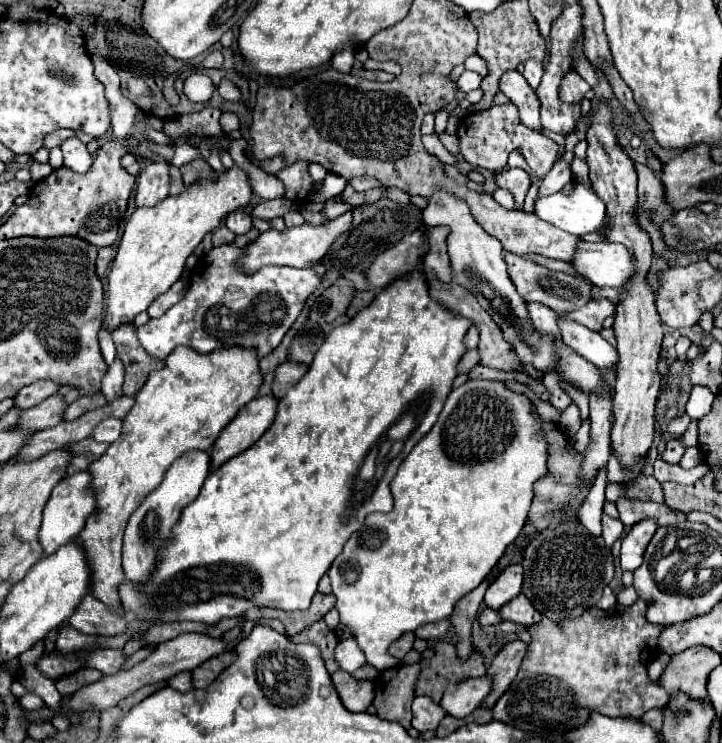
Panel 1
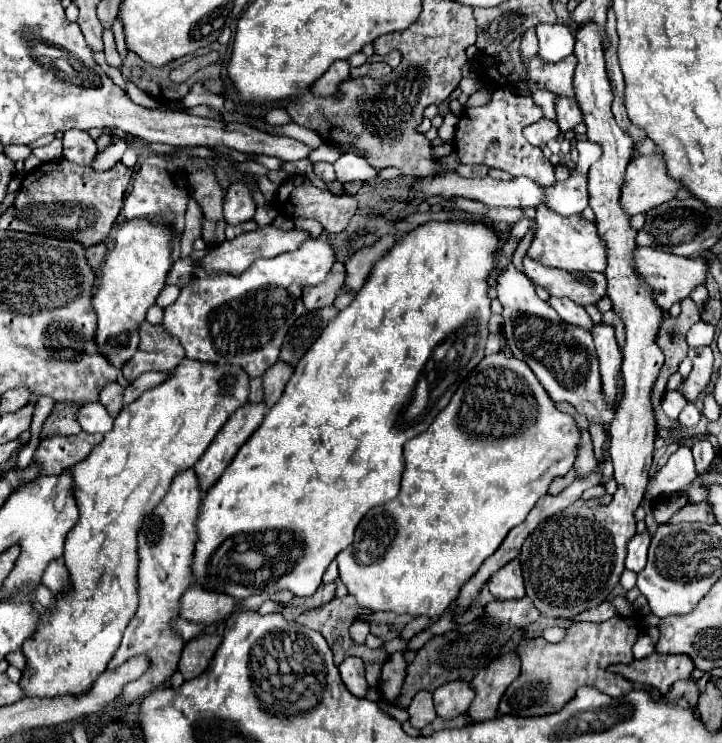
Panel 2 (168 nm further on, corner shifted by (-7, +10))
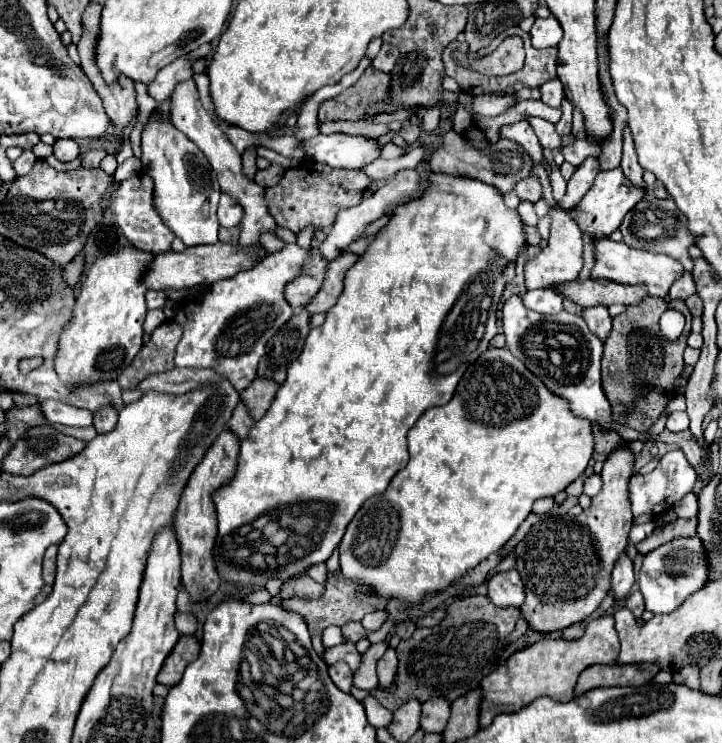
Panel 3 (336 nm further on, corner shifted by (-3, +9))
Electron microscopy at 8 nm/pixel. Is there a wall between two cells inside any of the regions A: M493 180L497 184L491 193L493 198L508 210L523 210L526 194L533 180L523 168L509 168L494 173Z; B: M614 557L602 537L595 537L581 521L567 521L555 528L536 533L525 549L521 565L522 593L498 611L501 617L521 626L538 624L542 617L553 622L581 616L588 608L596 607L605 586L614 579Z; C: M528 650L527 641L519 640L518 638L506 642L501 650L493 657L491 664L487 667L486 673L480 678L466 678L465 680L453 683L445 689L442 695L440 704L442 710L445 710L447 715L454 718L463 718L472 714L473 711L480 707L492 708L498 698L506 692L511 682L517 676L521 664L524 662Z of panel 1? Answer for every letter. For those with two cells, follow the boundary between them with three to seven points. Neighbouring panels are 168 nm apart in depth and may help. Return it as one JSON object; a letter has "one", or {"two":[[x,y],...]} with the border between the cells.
{"A":{"two":[[497,188],[504,187],[510,191],[514,197],[515,209]]},"B":{"two":[[522,593],[532,604],[542,616]]},"C":{"two":[[486,672],[491,680],[491,689],[484,698],[482,706]]}}

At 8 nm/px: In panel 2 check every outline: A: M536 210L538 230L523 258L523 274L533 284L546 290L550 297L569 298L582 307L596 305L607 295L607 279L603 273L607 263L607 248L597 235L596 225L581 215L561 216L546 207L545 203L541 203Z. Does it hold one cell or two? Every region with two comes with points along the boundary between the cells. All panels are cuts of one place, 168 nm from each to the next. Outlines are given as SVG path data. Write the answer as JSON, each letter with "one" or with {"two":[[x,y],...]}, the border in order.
{"A":{"two":[[526,255],[544,265],[559,267],[567,271],[599,271],[602,273]]}}

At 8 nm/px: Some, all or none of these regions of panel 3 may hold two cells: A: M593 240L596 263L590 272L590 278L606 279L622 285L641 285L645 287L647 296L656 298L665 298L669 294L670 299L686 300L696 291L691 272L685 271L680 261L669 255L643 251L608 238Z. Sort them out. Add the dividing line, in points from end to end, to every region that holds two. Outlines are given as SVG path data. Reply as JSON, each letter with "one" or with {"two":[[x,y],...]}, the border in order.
{"A":{"two":[[685,271],[670,287],[669,293]]}}

